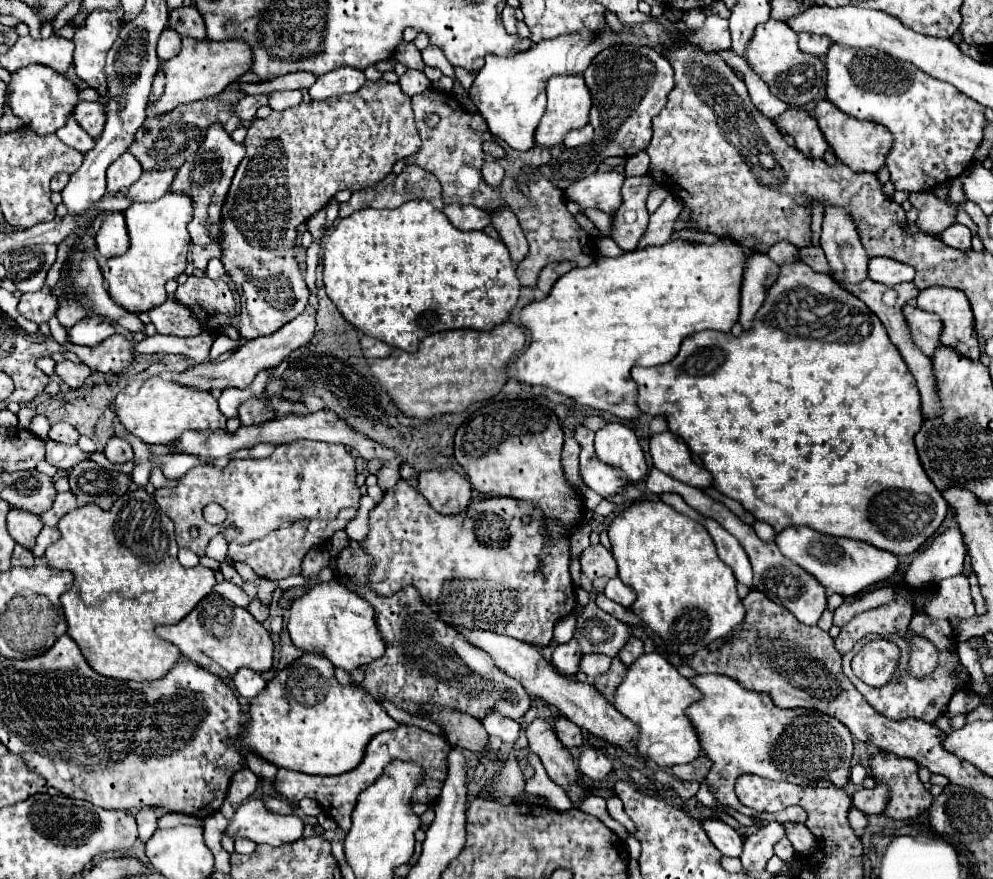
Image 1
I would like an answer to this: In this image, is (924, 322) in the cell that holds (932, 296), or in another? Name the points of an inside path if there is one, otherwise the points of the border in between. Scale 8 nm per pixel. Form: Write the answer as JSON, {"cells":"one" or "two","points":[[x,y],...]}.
{"cells":"two","points":[[917,307],[919,307],[919,309],[923,309],[923,311],[936,313],[943,320],[943,332],[940,338],[942,346]]}

